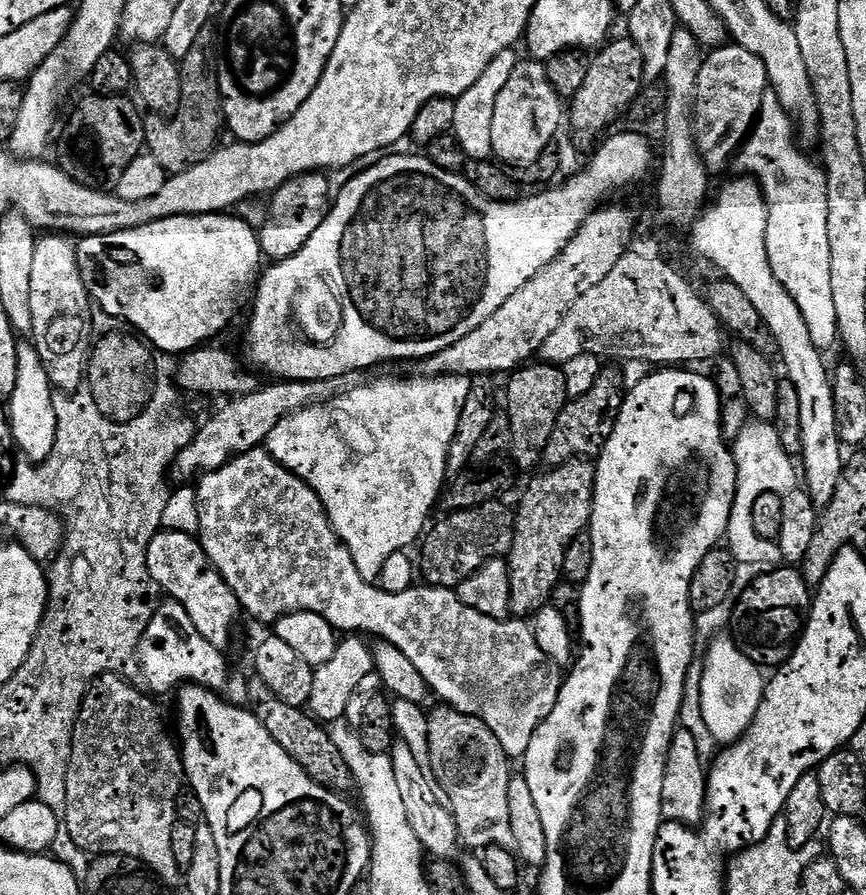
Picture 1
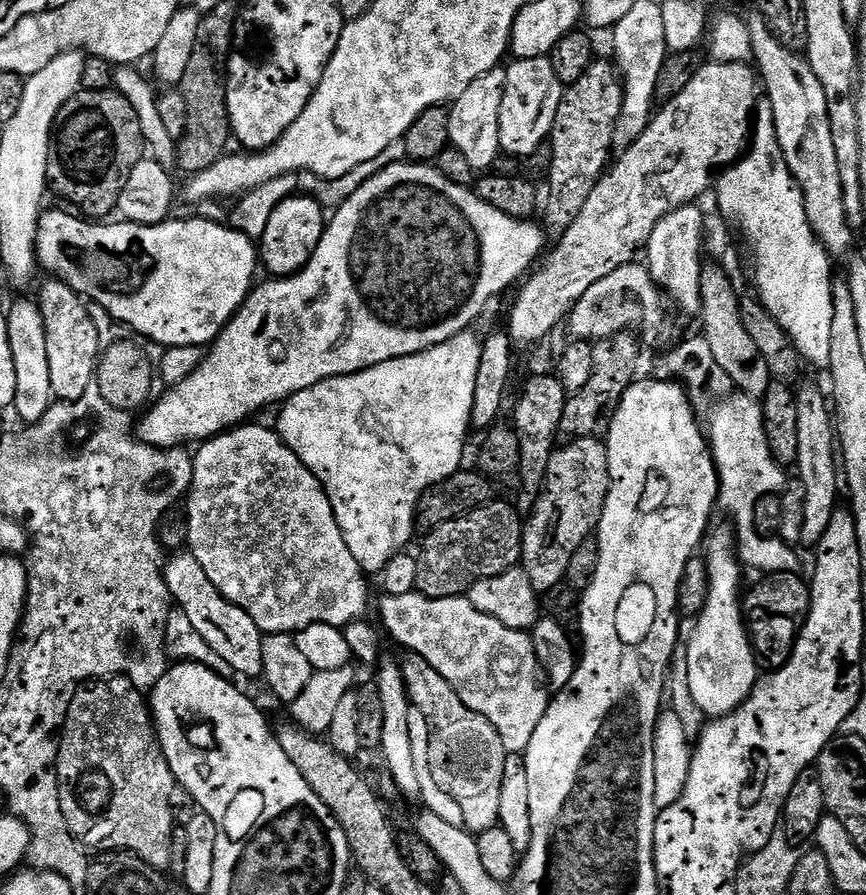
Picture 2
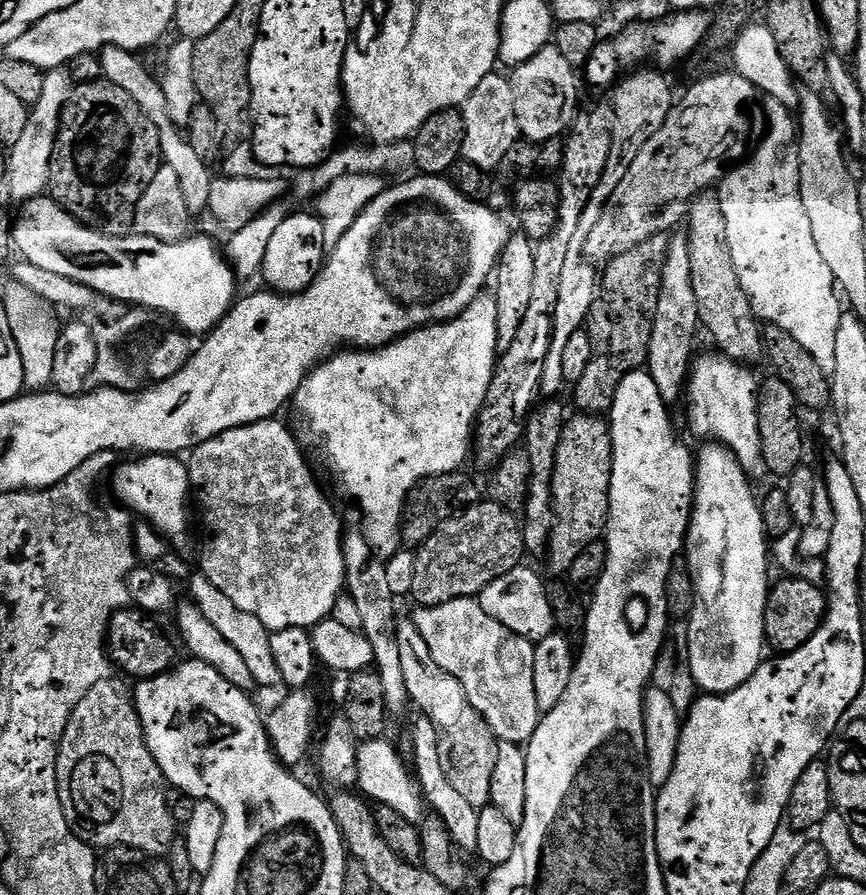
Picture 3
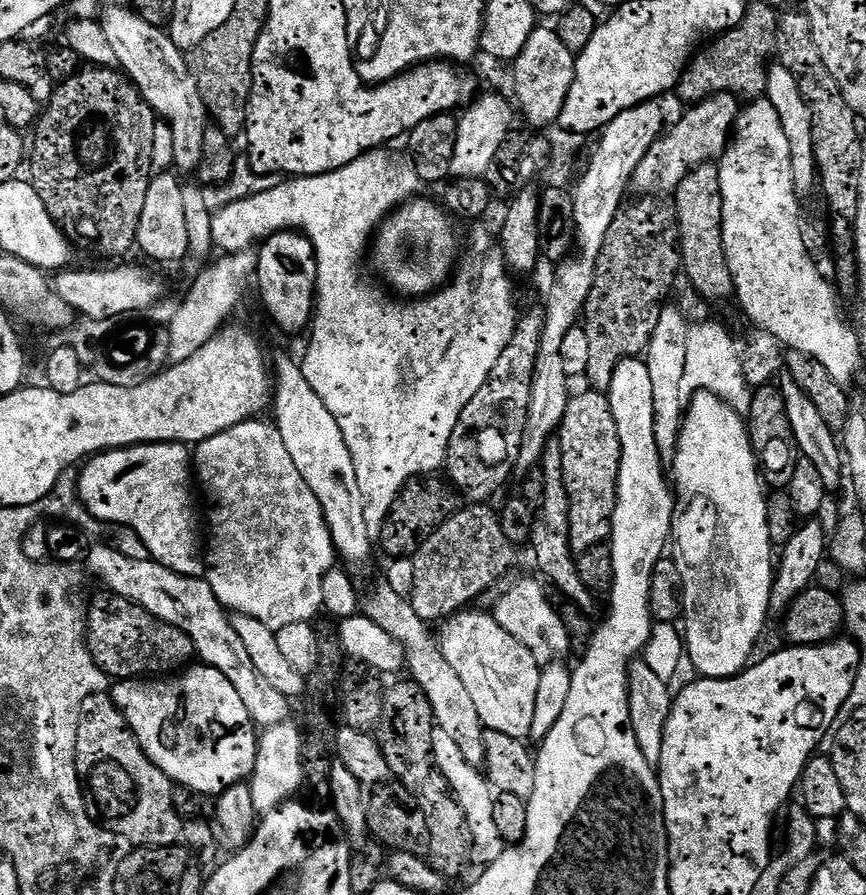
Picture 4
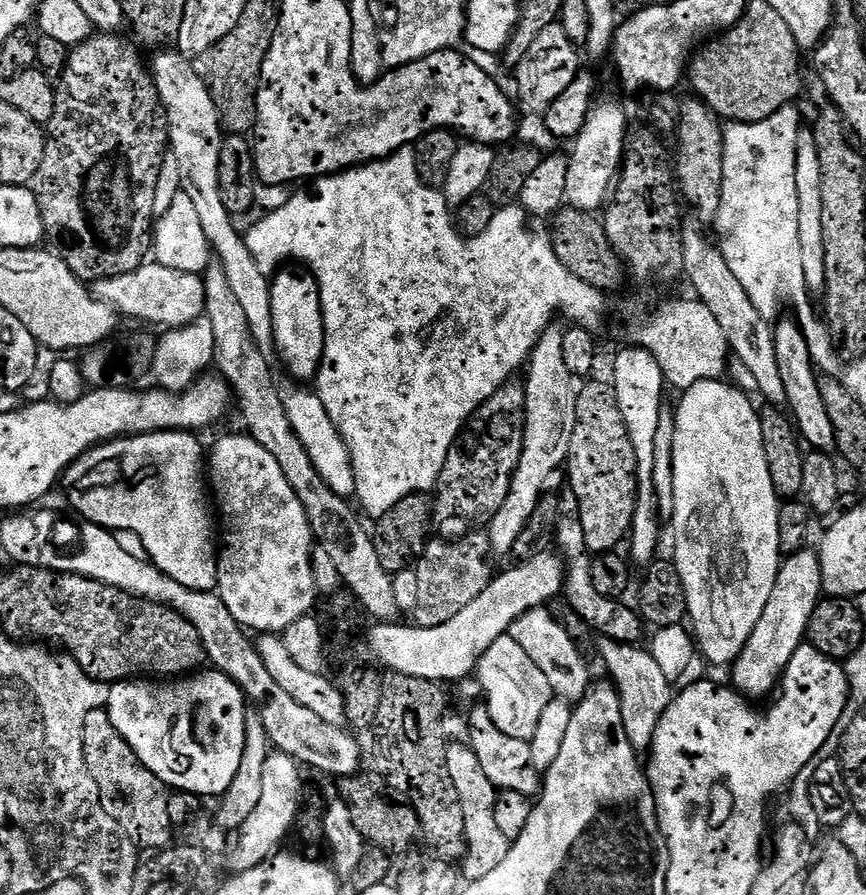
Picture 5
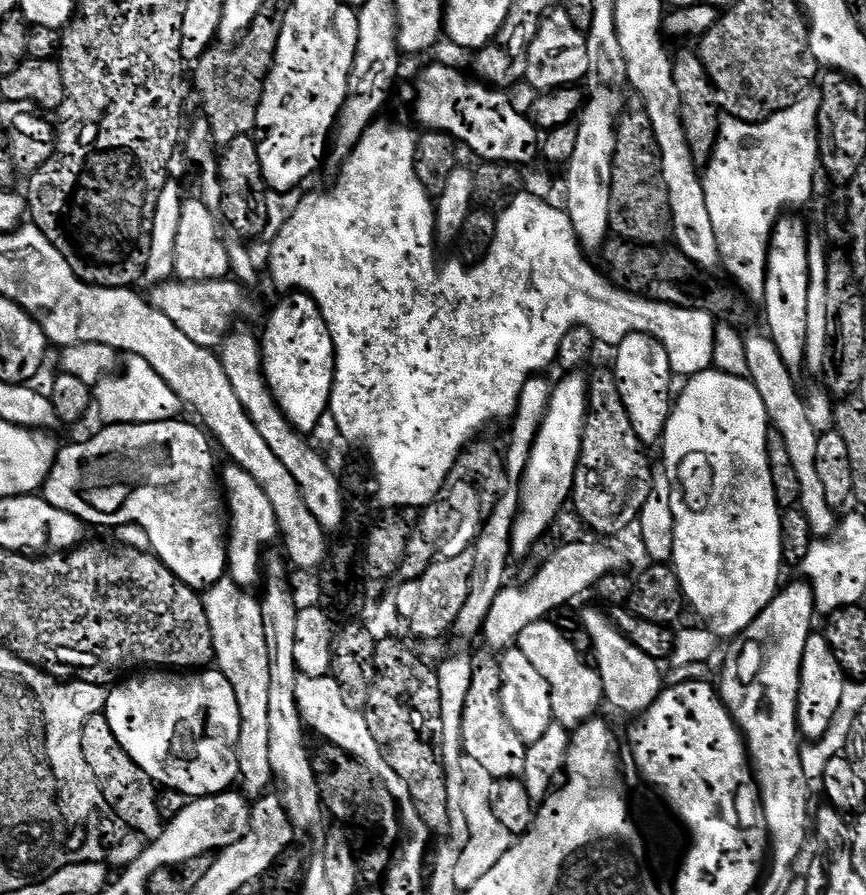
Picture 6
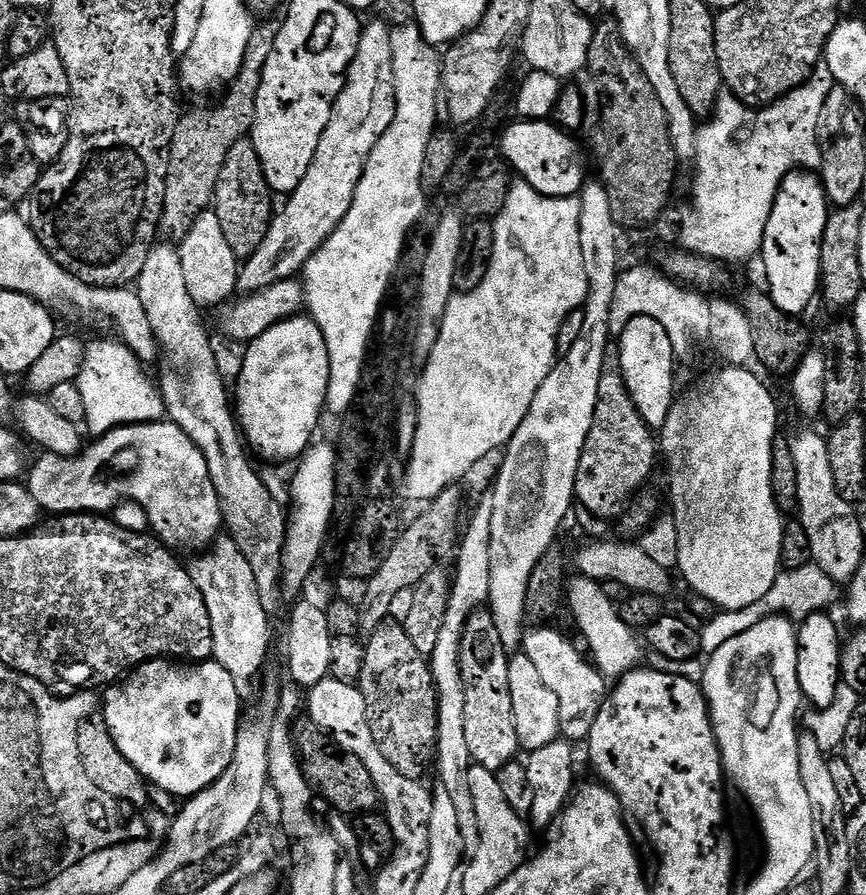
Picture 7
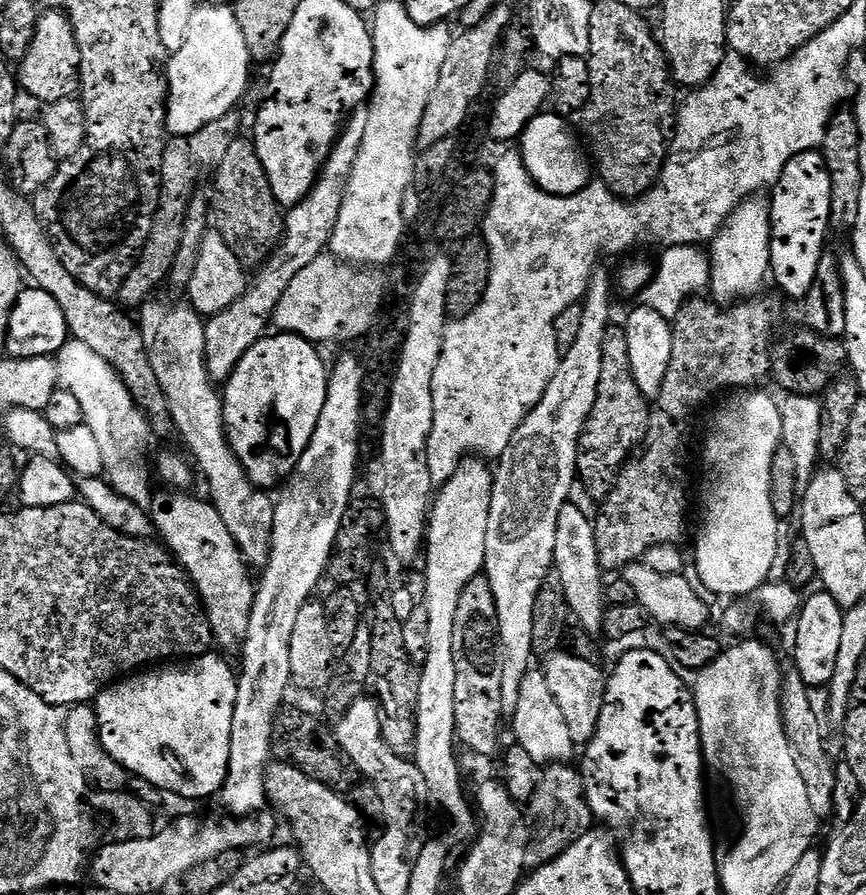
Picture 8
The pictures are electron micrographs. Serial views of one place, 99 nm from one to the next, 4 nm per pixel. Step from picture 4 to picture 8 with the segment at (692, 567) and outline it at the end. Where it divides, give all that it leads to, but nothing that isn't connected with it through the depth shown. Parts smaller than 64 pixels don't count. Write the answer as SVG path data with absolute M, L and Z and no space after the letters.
M756 390L751 394L740 394L733 404L728 404L712 420L712 429L704 440L704 473L700 476L700 533L696 536L696 572L700 575L699 583L709 588L716 596L748 596L759 593L760 588L769 579L772 567L776 564L776 551L780 548L781 521L774 514L774 506L770 506L770 462L774 462L774 454L782 447L782 414L779 403L771 400L766 393Z

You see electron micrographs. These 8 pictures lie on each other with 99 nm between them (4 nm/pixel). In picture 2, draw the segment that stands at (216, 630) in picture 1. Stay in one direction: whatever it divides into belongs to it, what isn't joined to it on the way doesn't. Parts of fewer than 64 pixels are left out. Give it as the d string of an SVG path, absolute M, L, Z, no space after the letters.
M176 554L172 561L163 565L164 581L168 587L169 597L178 605L178 608L190 618L191 625L205 639L205 642L214 654L218 654L224 662L228 662L233 673L240 676L263 677L262 646L264 636L260 628L238 606L231 604L220 591L212 585L210 578L206 578L206 570L198 566L198 562L191 554Z

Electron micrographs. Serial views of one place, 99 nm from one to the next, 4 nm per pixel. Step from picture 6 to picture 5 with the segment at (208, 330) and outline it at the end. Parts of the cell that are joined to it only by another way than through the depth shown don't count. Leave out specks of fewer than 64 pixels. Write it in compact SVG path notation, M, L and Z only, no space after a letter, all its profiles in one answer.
M145 262L138 270L110 279L93 281L92 293L97 300L102 300L116 309L121 317L133 316L136 320L149 320L152 324L161 324L164 330L184 328L205 315L205 284L199 273L171 270L155 262Z

